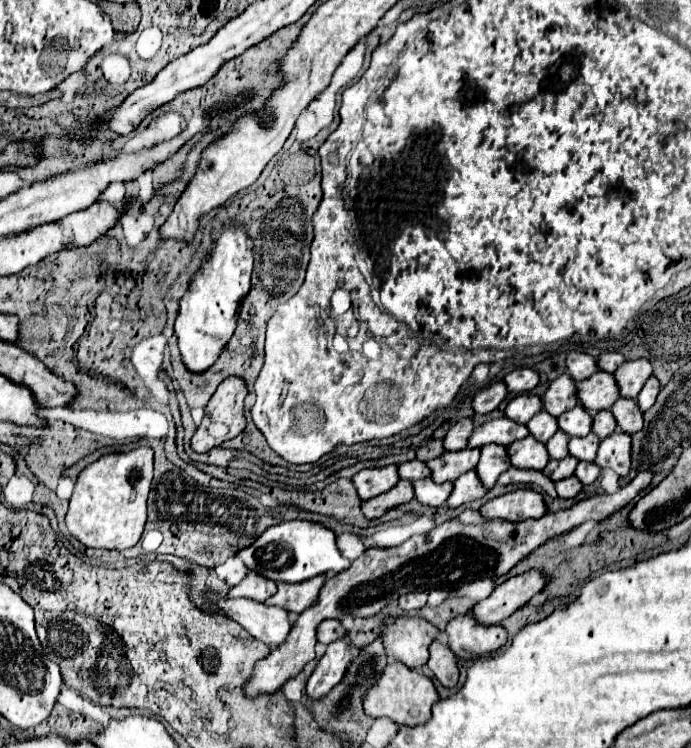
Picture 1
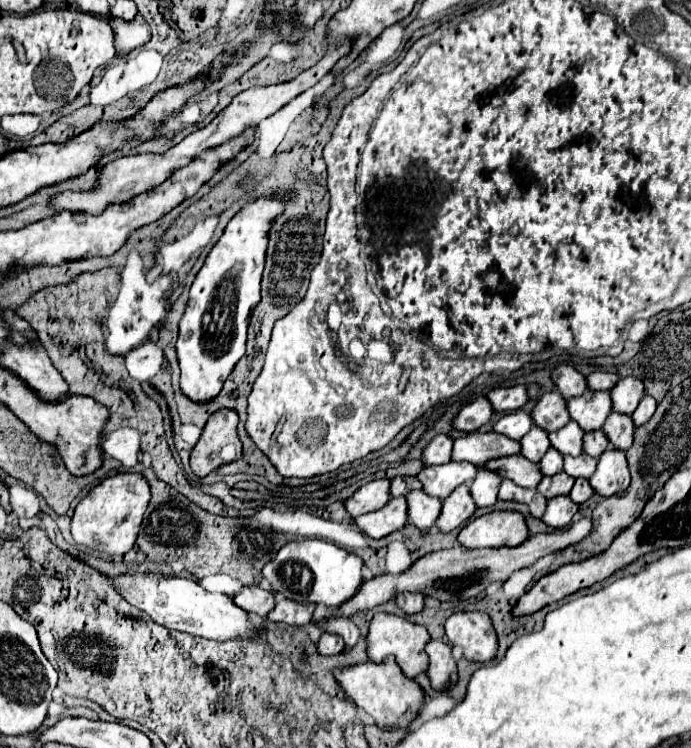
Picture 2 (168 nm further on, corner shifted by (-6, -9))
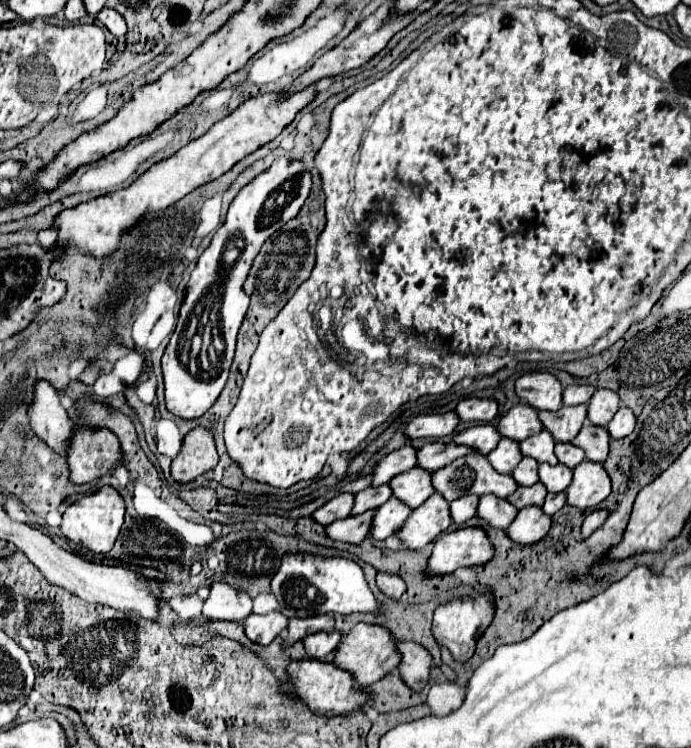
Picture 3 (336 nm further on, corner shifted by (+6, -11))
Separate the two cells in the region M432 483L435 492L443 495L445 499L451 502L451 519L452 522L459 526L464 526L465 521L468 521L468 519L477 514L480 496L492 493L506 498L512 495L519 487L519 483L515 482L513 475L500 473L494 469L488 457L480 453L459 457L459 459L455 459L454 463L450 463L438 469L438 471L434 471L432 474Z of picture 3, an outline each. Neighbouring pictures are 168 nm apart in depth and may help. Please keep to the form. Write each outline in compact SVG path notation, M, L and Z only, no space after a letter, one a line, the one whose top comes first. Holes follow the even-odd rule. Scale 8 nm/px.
M470 454L465 457L455 459L454 463L450 463L445 467L434 471L432 474L433 488L437 494L443 495L449 502L459 499L462 495L475 494L477 496L492 493L502 498L509 497L519 487L519 483L515 482L513 475L509 473L500 473L491 466L488 457L483 454Z
M475 494L462 495L450 504L452 522L464 526L465 521L477 514L480 496Z

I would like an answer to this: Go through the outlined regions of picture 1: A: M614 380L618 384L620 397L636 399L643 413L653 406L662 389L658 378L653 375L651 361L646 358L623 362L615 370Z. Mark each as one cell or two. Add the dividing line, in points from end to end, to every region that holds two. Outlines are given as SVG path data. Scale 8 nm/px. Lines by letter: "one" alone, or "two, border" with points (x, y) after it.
A: two, border (652, 375), (646, 380), (635, 396), (636, 398)

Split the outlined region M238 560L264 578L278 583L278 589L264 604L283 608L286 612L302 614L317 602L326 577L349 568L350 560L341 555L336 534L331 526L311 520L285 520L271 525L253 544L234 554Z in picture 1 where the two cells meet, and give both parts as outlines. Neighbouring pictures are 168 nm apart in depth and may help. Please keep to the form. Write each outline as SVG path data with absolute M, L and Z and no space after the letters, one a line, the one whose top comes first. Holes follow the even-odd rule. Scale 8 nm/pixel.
M285 520L271 525L253 541L253 544L234 554L238 560L264 578L276 583L295 584L313 579L317 575L336 575L349 568L350 560L341 555L336 534L331 526L311 520Z
M317 575L313 579L300 583L278 583L277 592L272 594L264 604L283 608L286 612L302 614L317 602L326 577L326 575Z

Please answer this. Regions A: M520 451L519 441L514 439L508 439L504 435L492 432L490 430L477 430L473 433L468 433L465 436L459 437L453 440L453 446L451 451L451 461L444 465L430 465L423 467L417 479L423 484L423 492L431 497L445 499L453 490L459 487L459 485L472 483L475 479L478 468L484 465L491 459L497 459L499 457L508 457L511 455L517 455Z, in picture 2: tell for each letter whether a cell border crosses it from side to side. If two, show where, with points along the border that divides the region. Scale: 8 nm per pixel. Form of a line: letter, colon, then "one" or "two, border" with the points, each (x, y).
A: two, border (451, 460), (466, 461), (478, 467)

